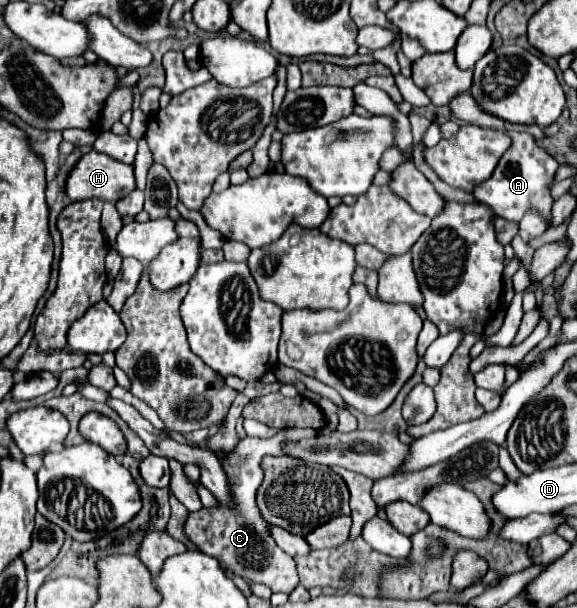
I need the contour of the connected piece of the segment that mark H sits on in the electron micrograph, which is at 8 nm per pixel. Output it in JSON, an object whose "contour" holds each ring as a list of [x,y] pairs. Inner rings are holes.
{"contour":[[[90,151],[86,153],[76,167],[70,171],[68,181],[66,181],[66,193],[72,201],[84,201],[84,199],[102,199],[116,203],[122,197],[130,195],[136,189],[136,177],[134,177],[134,165],[126,165],[122,161],[112,159],[106,153]]]}

